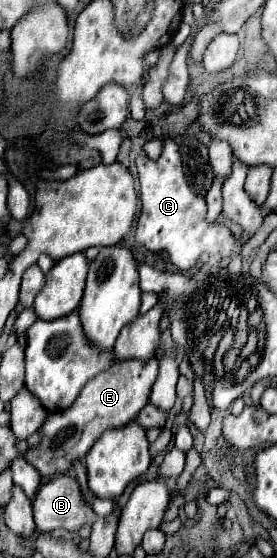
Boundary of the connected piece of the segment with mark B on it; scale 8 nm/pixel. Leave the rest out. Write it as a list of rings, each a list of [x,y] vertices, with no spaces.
[[[62,474],[40,486],[34,504],[34,518],[40,532],[50,532],[54,528],[76,532],[82,524],[92,524],[96,514],[90,502],[86,502],[76,478]]]

